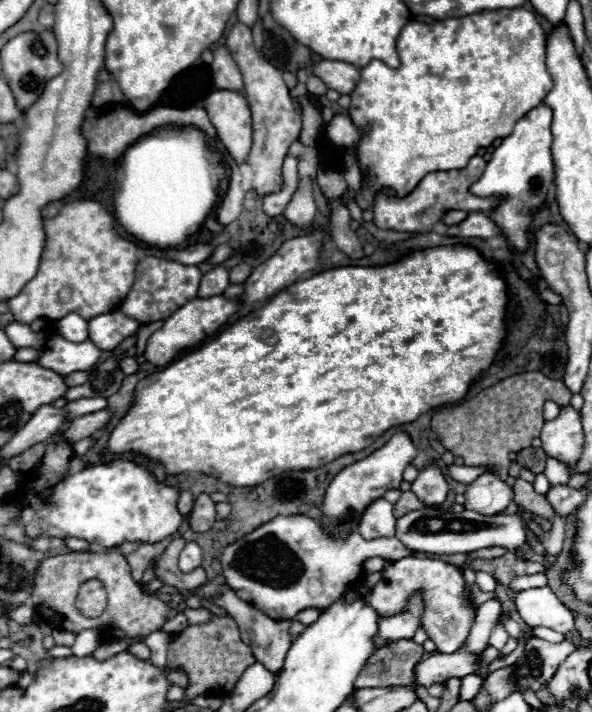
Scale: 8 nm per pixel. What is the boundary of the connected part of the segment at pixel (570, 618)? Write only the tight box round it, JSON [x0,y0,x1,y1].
[516,586,574,634]

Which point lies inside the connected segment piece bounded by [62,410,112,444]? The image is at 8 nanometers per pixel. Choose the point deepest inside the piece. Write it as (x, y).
(83, 426)

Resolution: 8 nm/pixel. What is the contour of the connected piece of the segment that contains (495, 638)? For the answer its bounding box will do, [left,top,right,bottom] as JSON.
[490,624,508,650]

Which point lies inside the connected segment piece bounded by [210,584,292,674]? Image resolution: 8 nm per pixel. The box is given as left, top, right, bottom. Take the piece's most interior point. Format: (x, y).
(269, 639)

